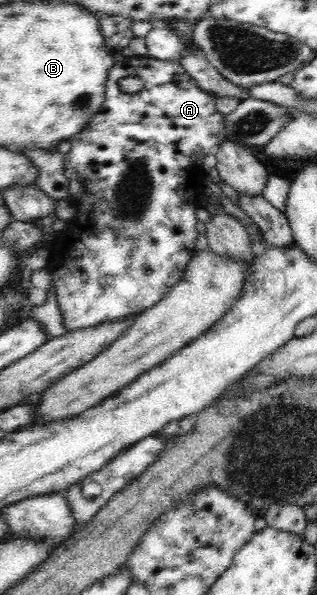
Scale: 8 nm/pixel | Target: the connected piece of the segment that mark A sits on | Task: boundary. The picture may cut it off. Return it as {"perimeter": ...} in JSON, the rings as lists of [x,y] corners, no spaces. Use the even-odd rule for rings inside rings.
{"perimeter":[[[134,55],[120,58],[110,68],[105,81],[102,105],[75,136],[71,135],[69,139],[70,150],[64,154],[63,174],[68,184],[66,200],[75,209],[75,215],[67,221],[63,230],[59,232],[57,239],[50,244],[50,262],[47,269],[50,272],[53,294],[56,296],[56,306],[60,306],[62,319],[69,330],[68,333],[76,329],[86,329],[86,327],[92,327],[92,325],[102,325],[103,321],[109,319],[126,317],[128,314],[140,314],[145,309],[158,303],[169,292],[169,289],[172,289],[172,286],[181,280],[190,259],[198,252],[196,240],[199,233],[196,225],[198,225],[199,220],[196,218],[196,211],[200,207],[200,201],[205,197],[201,191],[200,181],[194,179],[194,177],[202,176],[202,161],[208,153],[211,153],[217,147],[225,127],[226,116],[216,108],[217,98],[214,92],[200,89],[192,76],[174,60],[164,61],[150,56]],[[130,74],[138,74],[144,79],[144,87],[136,95],[126,95],[117,86],[119,79]]]}

